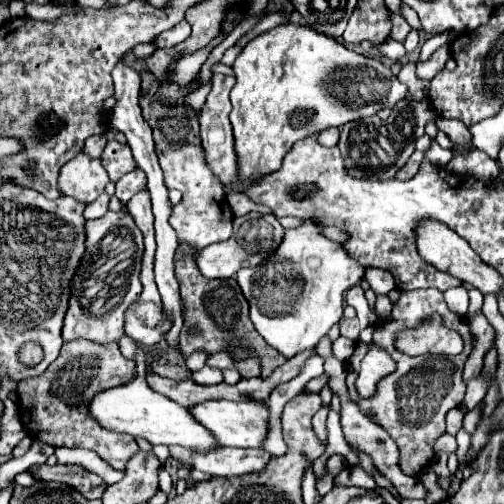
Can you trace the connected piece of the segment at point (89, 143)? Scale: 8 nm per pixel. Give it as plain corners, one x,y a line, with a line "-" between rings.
100,133
100,135
92,135
86,139
86,147
84,151
90,155
90,157
100,157
104,147
106,147
108,139
106,139
106,133

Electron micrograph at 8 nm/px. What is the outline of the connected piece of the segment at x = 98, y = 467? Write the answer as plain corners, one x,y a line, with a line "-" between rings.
56,449
54,455
56,455
58,463
86,467
88,471
100,475
108,485
116,483
124,477
124,471
110,467
108,463
104,463
104,459
100,459
94,451
88,451
88,449

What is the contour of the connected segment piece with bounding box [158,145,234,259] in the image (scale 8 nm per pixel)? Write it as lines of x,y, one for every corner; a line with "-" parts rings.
184,145
182,149
168,149
164,153
158,153
158,159
164,171
166,187
182,191
182,201
172,207
170,215
170,225
178,235
178,245
190,245
196,259
204,247
230,239
234,215
224,197
222,183
212,175
212,171
208,171
208,165
204,163
202,147

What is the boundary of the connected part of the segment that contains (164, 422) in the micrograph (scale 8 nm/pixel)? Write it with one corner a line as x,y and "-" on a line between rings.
138,349
136,355
136,365
140,369
138,377
126,385
118,385
106,391
100,391
92,397
90,405
88,405
88,415
106,431
112,433
126,433
132,437
144,437
148,439
152,445
186,445
192,449
212,449
218,447
218,443
214,443
212,435
200,427
200,423
194,423
194,419
188,415
186,407
180,407
178,403
174,403
172,399
152,391
148,387
148,383
144,383
144,369
146,369
146,353
144,349

